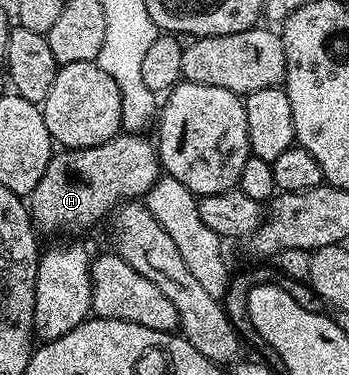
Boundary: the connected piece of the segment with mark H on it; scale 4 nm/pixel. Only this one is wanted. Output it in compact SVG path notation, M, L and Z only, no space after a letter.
M121 131L114 139L98 147L53 152L50 163L46 163L46 172L42 174L42 179L38 179L38 187L34 187L30 194L32 224L41 234L76 233L86 225L94 224L104 212L107 214L117 206L121 199L143 198L161 175L162 166L157 146L153 142L151 145L144 135L136 131Z

